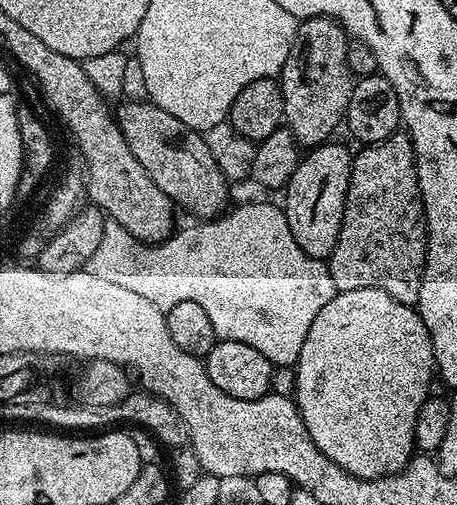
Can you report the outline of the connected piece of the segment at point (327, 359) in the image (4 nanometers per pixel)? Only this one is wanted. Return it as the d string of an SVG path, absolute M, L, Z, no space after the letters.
M357 288L336 292L333 300L329 300L329 304L325 304L325 308L317 312L313 324L309 324L309 332L305 335L305 344L301 344L301 356L296 360L294 370L296 386L293 401L299 408L299 415L313 444L317 444L317 448L321 448L321 452L325 452L325 456L329 456L333 464L345 468L345 472L358 478L384 478L405 469L416 453L415 425L418 424L419 413L427 402L427 393L431 390L431 377L434 379L437 374L433 344L415 306L406 306L401 304L401 300L393 300L393 296L389 296L389 292L381 292L381 288Z

